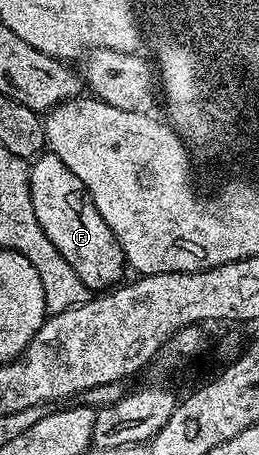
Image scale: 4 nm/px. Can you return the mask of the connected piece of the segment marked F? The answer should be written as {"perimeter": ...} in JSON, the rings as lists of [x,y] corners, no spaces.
{"perimeter":[[[45,151],[31,162],[28,186],[30,203],[34,203],[34,219],[38,219],[38,227],[46,239],[58,247],[58,255],[74,267],[74,275],[86,283],[88,290],[111,290],[121,280],[119,277],[126,273],[124,252],[114,231],[106,227],[106,219],[98,215],[98,207],[94,207],[82,179],[78,179],[58,155]]]}

